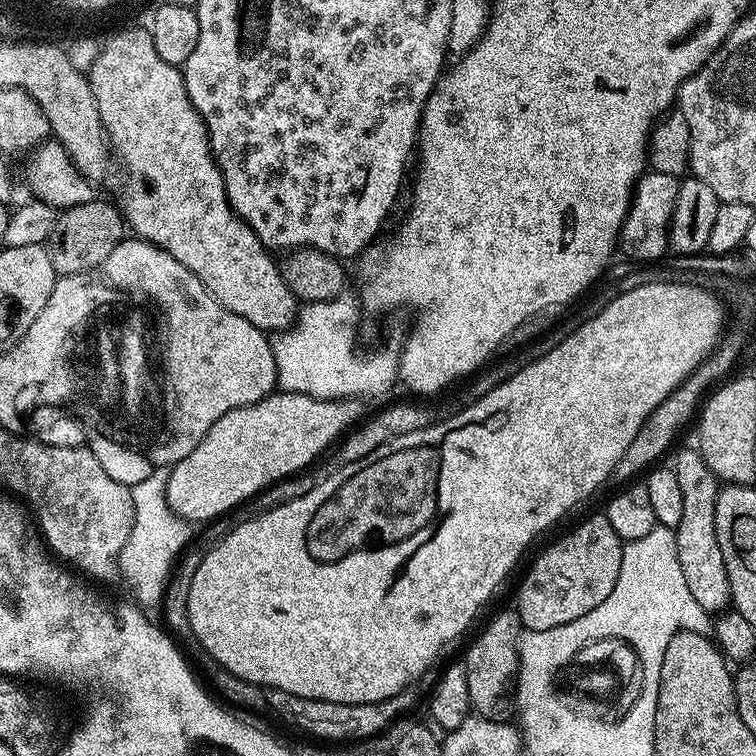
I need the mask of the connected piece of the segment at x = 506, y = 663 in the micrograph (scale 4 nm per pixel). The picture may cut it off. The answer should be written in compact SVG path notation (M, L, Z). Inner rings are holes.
M514 610L500 612L484 628L484 633L462 656L466 666L466 683L470 689L472 712L487 720L511 721L514 716L514 685L520 668L518 641L522 635L520 615Z

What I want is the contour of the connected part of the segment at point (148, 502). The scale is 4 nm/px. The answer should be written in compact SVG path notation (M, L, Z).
M156 470L150 478L146 478L146 482L138 482L131 489L136 517L130 538L120 552L120 572L126 574L133 590L138 592L141 600L139 603L145 609L152 608L155 604L157 607L163 601L168 581L182 553L189 547L188 539L192 536L193 525L177 516L175 510L168 504L167 485L167 475L163 471Z

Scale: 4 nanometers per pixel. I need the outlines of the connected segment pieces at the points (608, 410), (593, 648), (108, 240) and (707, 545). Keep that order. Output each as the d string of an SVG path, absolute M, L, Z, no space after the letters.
M654 282L650 285L638 286L638 290L626 290L626 294L614 298L601 312L594 314L594 318L590 318L582 326L578 326L578 330L574 330L574 334L570 334L570 338L566 338L566 342L558 342L558 346L554 346L554 350L550 350L542 358L538 358L538 362L526 366L521 372L514 374L506 382L502 382L502 386L494 386L494 390L490 390L490 394L478 398L474 402L474 406L466 406L461 412L456 412L452 416L441 419L441 424L433 422L427 428L420 428L414 430L413 433L394 438L394 442L386 442L386 446L378 446L378 450L374 450L374 454L366 454L366 458L341 463L339 465L341 468L337 472L330 473L325 480L321 479L310 491L302 494L302 498L294 498L294 502L286 502L282 506L272 508L269 512L252 514L249 520L242 521L233 532L226 533L221 538L220 545L217 548L211 549L209 547L205 551L202 562L190 582L188 617L190 618L190 626L198 638L198 642L223 668L230 670L230 674L234 674L246 682L254 682L268 688L286 690L290 694L301 696L302 698L310 698L311 700L325 700L326 702L334 702L335 704L373 704L374 702L382 702L386 698L398 694L402 689L415 685L417 683L416 679L435 662L436 655L451 640L458 639L467 630L468 616L474 615L476 608L482 607L484 600L491 598L492 591L499 586L500 580L507 578L508 571L519 562L520 555L535 542L536 536L542 535L555 520L562 519L575 504L582 503L591 492L598 491L607 480L610 480L614 466L620 461L622 454L626 454L626 446L630 446L630 442L634 442L634 434L638 434L642 422L646 422L646 418L650 418L650 414L654 414L654 410L658 410L658 406L662 402L666 402L666 398L670 393L716 349L716 345L720 343L721 336L726 331L724 308L720 305L720 302L722 302L721 297L715 292L692 284Z
M612 635L591 637L588 641L580 642L576 652L572 652L572 657L561 664L553 689L558 692L558 696L568 696L584 704L588 702L598 706L606 726L614 726L623 723L631 715L636 702L640 702L642 684L636 678L644 678L644 660L634 652L632 644Z
M103 198L75 204L63 209L56 217L56 225L46 247L60 276L73 276L79 272L91 273L110 258L110 250L126 236L126 221L121 209L107 204Z
M695 447L682 449L676 456L674 467L678 487L682 490L682 522L674 529L678 542L678 562L682 562L686 586L690 586L690 594L694 594L694 602L698 602L701 613L720 614L732 602L730 578L726 578L726 562L722 562L722 546L718 546L718 534L714 526L716 495L722 484Z

